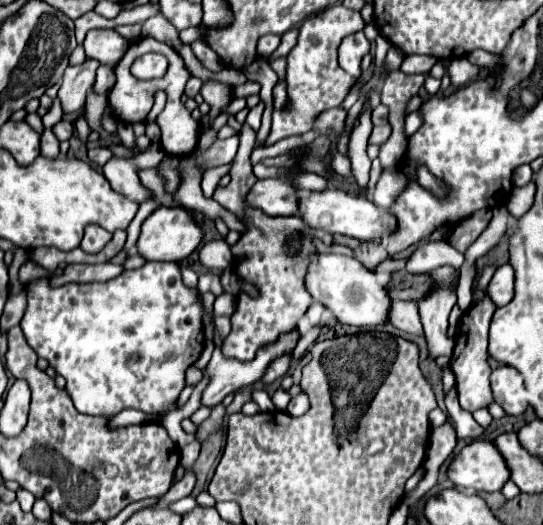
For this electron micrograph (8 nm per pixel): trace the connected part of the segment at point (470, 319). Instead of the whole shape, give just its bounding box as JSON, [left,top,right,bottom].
[450,294,496,412]

